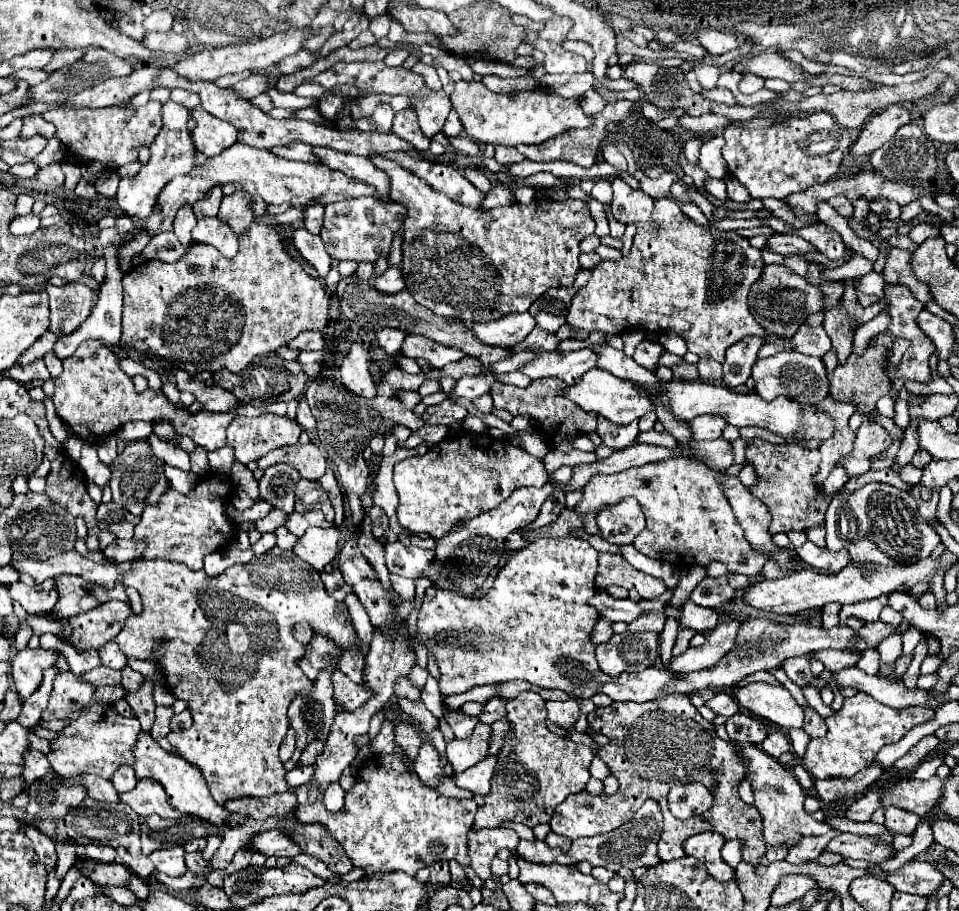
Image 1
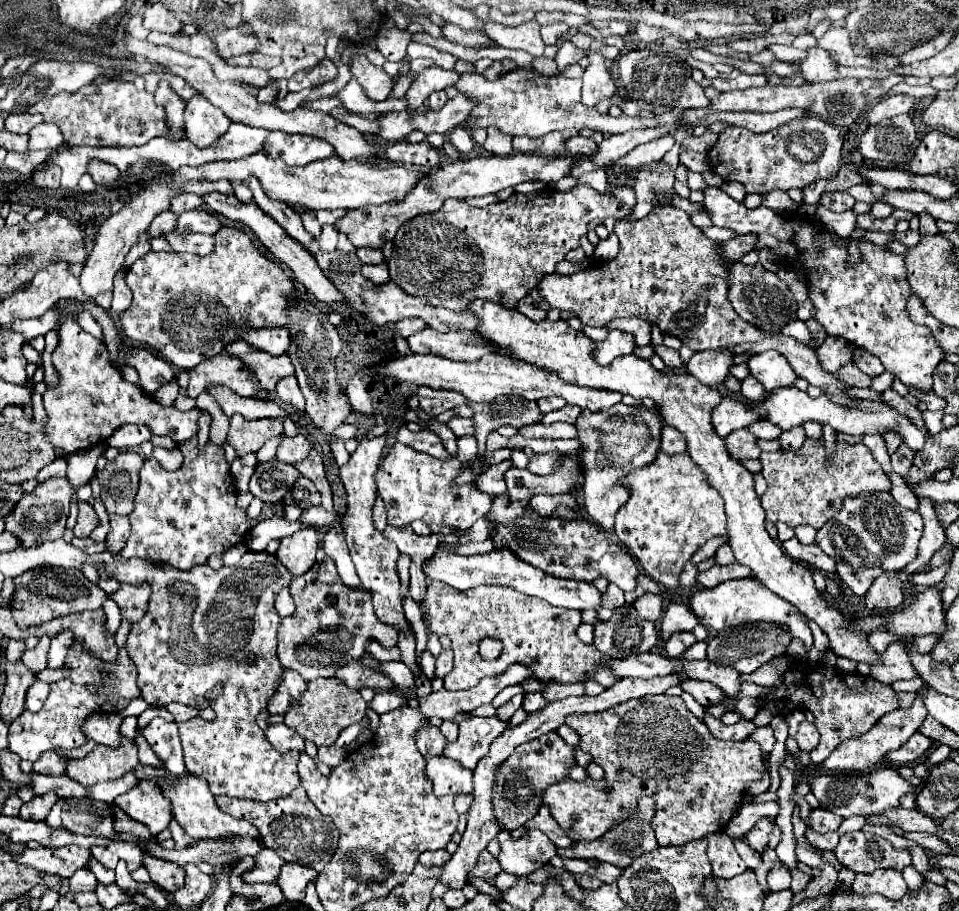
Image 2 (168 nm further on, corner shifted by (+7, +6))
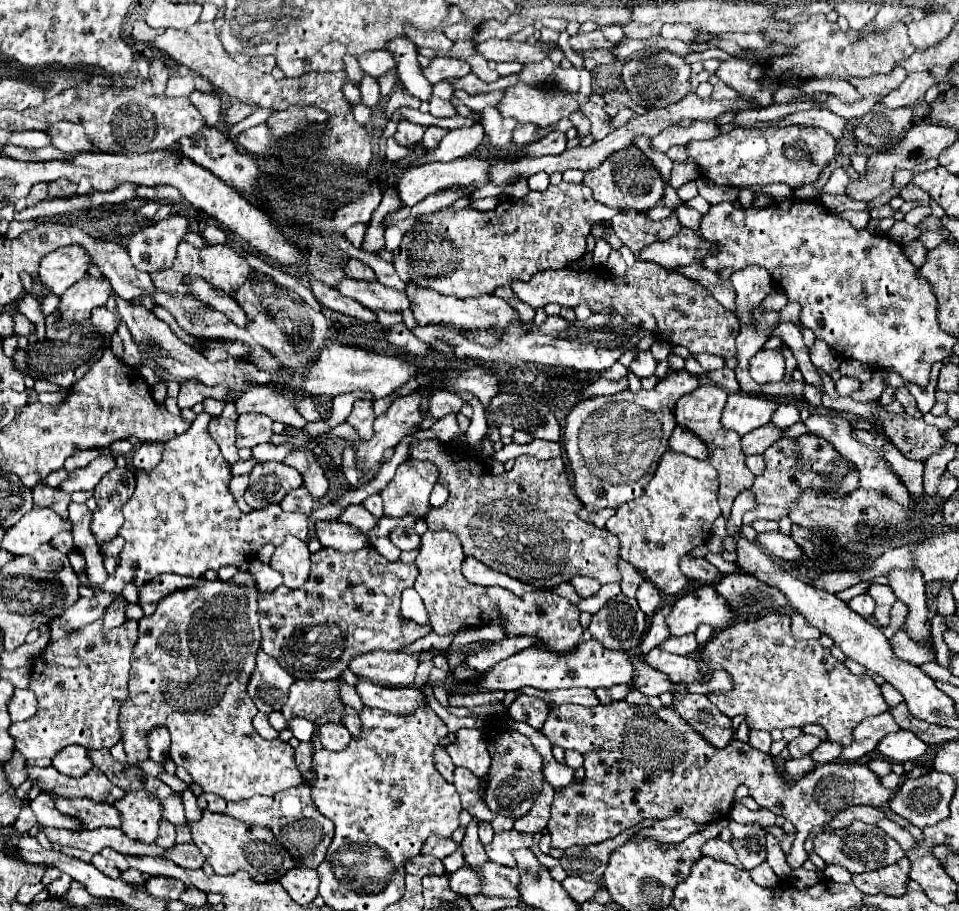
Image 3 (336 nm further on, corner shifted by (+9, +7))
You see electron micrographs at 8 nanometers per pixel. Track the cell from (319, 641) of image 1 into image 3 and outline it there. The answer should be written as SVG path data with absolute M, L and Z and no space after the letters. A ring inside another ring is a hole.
M372 546L356 552L322 548L320 552L312 554L312 576L302 588L290 590L286 586L278 586L272 594L258 594L258 618L262 630L260 648L274 656L278 664L282 664L282 668L286 668L286 672L290 672L290 676L296 680L334 680L354 656L372 650L400 650L432 632L430 624L416 624L400 616L400 594L404 588L414 584L416 576L416 564L404 564L400 560L388 562Z

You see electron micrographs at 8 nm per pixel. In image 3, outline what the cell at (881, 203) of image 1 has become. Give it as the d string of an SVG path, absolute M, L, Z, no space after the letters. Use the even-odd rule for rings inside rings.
M836 168L836 170L830 174L828 182L822 186L820 196L822 196L822 194L832 194L832 192L844 194L844 192L846 192L846 186L844 186L844 184L848 184L848 180L850 180L848 174L846 174L842 168Z

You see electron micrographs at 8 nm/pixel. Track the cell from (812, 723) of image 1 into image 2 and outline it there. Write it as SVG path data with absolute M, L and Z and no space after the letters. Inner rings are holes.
M802 721L798 727L798 733L796 733L796 741L802 751L812 751L820 741L820 735L818 735L818 729L814 727L814 723Z

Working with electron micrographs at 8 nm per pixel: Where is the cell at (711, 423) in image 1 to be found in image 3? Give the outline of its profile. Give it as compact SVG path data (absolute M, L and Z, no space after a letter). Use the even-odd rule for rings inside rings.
M730 394L722 412L722 426L736 430L740 436L746 436L748 432L768 424L776 408L778 404L772 400L746 394Z

